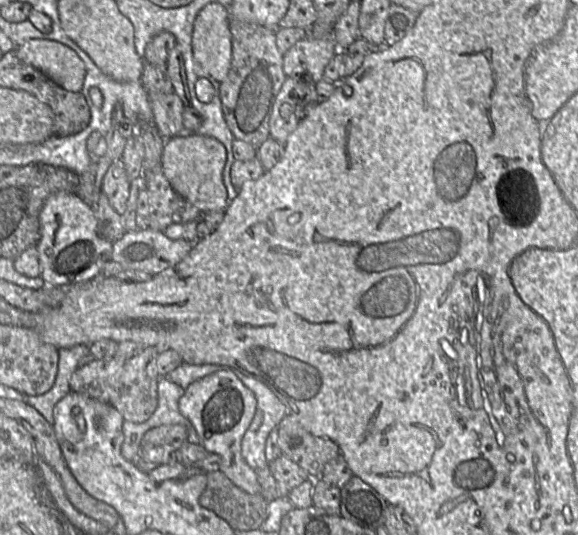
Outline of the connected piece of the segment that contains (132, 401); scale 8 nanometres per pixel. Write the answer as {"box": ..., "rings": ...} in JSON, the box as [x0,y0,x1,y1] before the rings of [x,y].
{"box":[69,347,158,422],"rings":[[[144,347],[139,354],[132,357],[115,355],[108,360],[92,358],[72,374],[69,381],[71,391],[114,407],[125,421],[145,422],[158,405],[157,356],[158,350],[155,347]]]}

